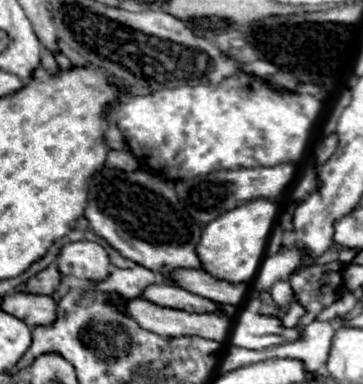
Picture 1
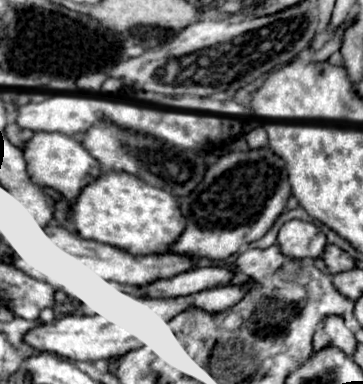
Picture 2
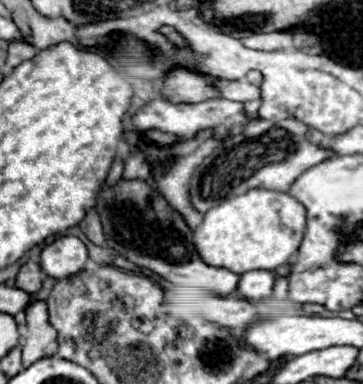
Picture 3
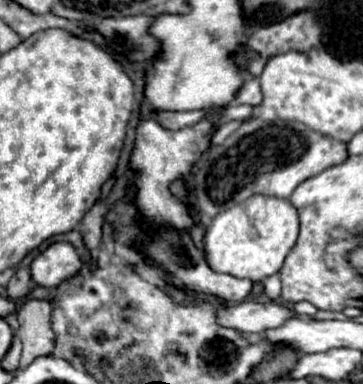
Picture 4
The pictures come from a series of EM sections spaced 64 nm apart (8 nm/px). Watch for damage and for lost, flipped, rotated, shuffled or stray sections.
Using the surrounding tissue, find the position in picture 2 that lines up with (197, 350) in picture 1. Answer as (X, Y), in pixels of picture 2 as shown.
(188, 331)

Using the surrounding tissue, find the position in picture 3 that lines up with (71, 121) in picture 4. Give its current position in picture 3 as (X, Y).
(73, 121)

